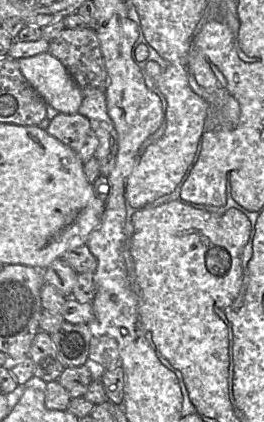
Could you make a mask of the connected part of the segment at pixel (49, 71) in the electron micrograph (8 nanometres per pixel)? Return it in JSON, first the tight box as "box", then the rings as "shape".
{"box":[18,52,83,114],"shape":[[[49,52],[18,60],[23,76],[45,103],[63,114],[75,114],[83,94],[64,65]]]}

